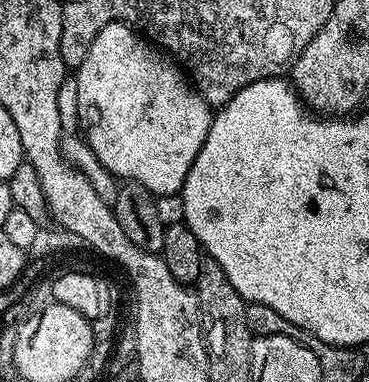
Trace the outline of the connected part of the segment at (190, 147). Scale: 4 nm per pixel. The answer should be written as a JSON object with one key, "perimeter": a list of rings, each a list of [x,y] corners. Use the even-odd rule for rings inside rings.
{"perimeter":[[[111,23],[94,37],[94,45],[90,45],[86,61],[75,68],[74,77],[78,81],[78,117],[82,134],[94,157],[106,165],[109,173],[117,180],[150,189],[155,196],[183,192],[186,177],[210,133],[214,111],[185,78],[181,68],[129,24]]]}

